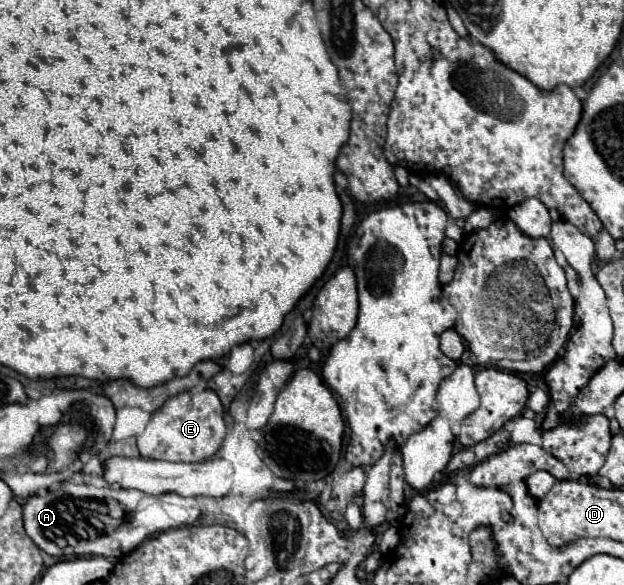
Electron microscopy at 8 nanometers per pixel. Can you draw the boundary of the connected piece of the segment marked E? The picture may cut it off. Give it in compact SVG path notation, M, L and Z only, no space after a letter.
M213 390L199 394L183 392L165 402L163 408L151 414L147 428L137 436L137 448L141 456L173 460L173 462L201 462L213 458L225 438L227 424L223 420L223 406Z

